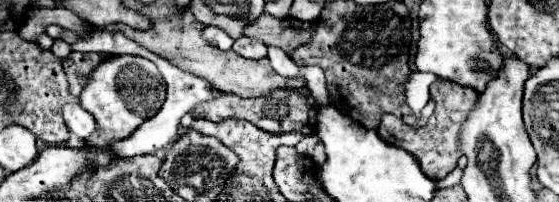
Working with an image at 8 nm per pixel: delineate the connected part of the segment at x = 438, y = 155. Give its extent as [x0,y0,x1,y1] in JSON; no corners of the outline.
[378,79,478,181]

